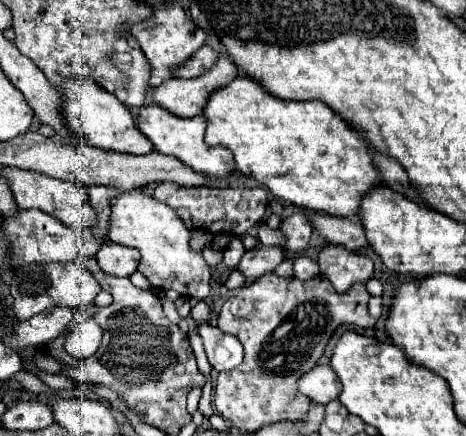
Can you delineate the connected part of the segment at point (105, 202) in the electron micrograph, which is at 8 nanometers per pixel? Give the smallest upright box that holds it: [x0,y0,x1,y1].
[88,185,120,239]

